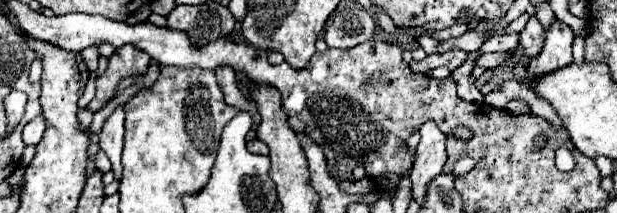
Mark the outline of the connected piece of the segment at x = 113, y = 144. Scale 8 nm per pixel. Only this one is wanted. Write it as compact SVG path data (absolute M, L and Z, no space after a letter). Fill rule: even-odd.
M117 106L115 112L107 118L103 130L99 132L99 146L109 156L115 172L115 180L121 178L121 150L123 150L123 118L125 106Z

